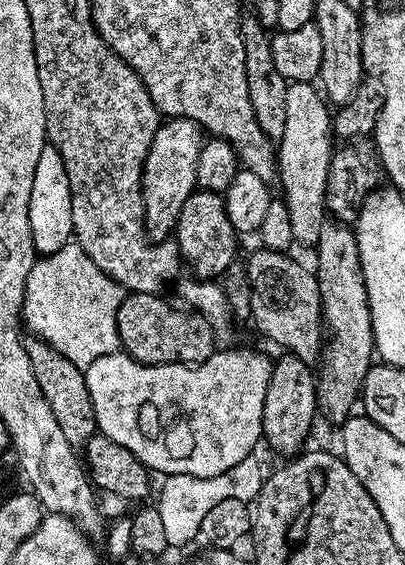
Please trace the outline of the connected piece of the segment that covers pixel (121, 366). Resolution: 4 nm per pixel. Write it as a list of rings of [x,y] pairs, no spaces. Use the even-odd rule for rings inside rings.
[[[217,349],[207,361],[196,365],[151,365],[135,361],[124,353],[114,353],[99,357],[99,361],[91,361],[84,373],[100,434],[111,437],[111,441],[123,445],[123,449],[131,449],[150,472],[206,479],[227,473],[227,469],[252,456],[253,446],[262,442],[263,401],[267,397],[273,364],[272,358],[257,351]]]

